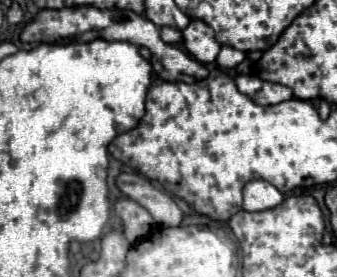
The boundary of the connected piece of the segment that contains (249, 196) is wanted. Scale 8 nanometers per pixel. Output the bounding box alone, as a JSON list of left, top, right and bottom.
[244,180,284,212]

